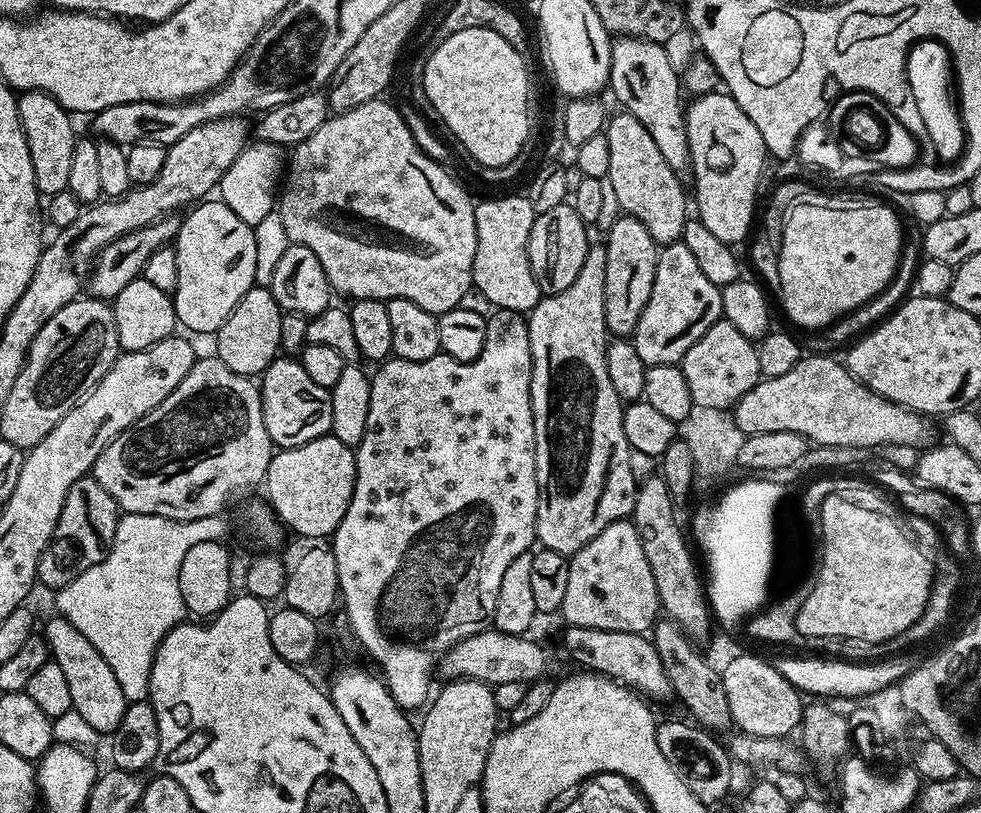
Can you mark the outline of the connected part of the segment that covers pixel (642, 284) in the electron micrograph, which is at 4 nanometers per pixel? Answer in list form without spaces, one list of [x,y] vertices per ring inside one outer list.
[[[621,215],[619,219],[613,222],[608,241],[603,245],[606,250],[606,326],[613,337],[628,338],[635,333],[646,302],[650,302],[658,245],[638,218]]]

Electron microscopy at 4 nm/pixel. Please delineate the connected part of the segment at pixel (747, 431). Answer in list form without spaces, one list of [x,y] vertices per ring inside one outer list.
[[[805,355],[787,374],[778,378],[762,378],[734,406],[734,419],[745,437],[757,432],[792,431],[816,446],[864,447],[871,450],[890,444],[921,444],[928,428],[925,417],[919,412],[911,412],[900,404],[892,404],[885,396],[872,392],[859,380],[855,380],[843,363],[828,356]]]

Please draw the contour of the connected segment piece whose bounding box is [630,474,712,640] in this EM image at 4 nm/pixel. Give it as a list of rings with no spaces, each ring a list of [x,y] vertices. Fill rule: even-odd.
[[[651,474],[637,487],[635,506],[630,519],[639,532],[646,560],[650,562],[661,609],[672,622],[683,626],[693,639],[705,639],[709,635],[710,624],[712,625],[712,614],[701,575],[699,578],[686,540],[674,520],[674,509],[676,506],[665,480],[660,474]]]

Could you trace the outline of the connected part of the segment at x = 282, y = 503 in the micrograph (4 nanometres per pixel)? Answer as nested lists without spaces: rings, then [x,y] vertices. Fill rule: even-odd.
[[[331,434],[306,442],[306,446],[281,448],[273,455],[266,485],[267,503],[285,529],[320,542],[331,537],[350,506],[356,481],[356,453]]]

